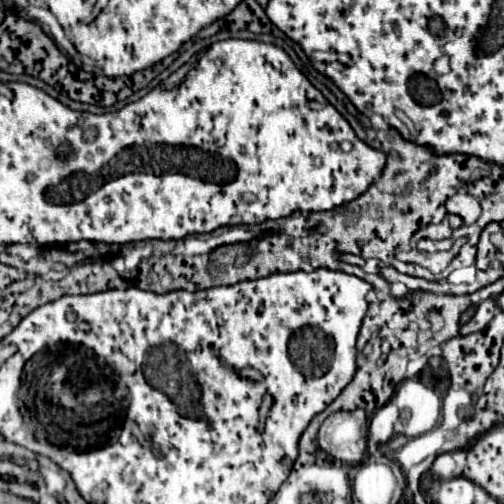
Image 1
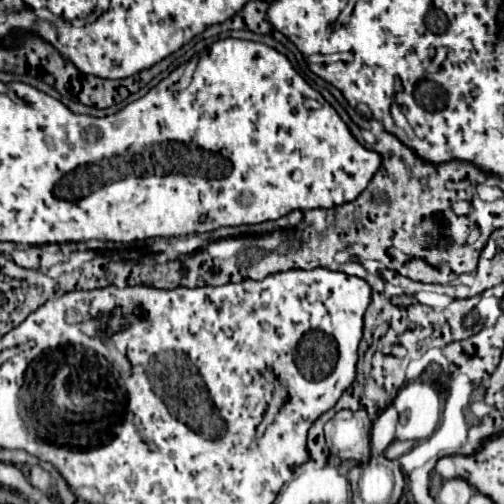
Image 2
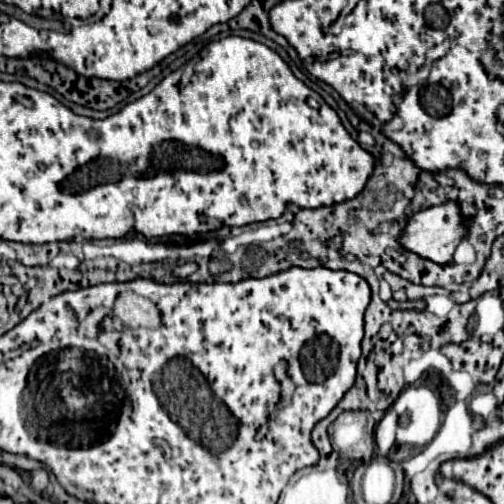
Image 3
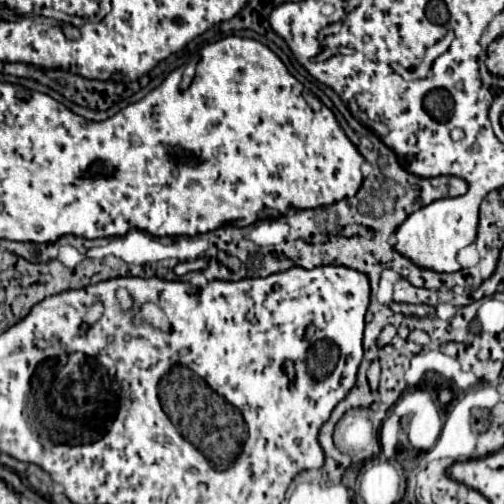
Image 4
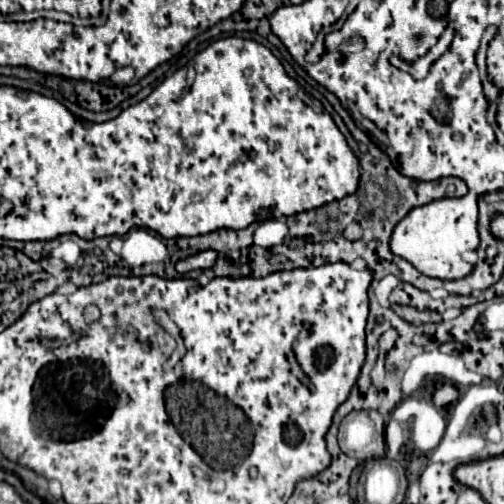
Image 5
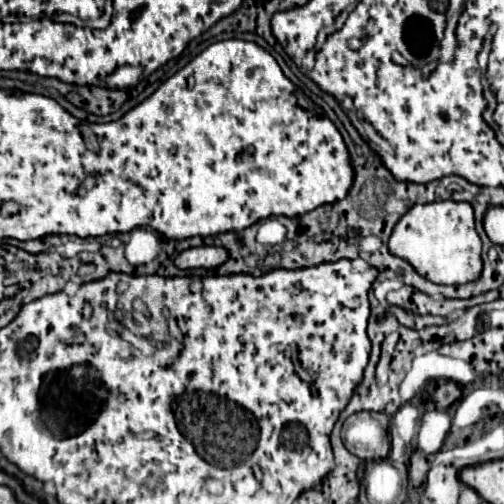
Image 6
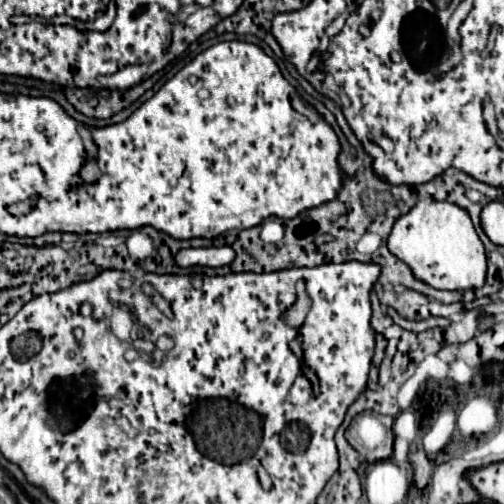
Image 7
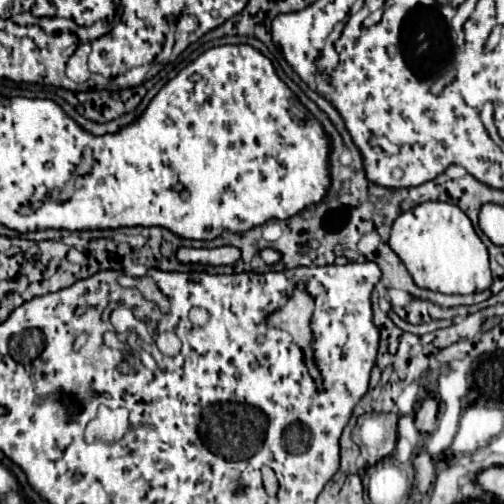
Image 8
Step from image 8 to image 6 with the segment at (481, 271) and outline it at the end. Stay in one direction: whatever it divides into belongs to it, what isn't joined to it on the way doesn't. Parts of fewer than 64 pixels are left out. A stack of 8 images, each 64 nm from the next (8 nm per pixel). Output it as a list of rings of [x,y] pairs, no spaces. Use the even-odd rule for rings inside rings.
[[[440,200],[416,204],[394,226],[388,248],[394,256],[410,262],[420,276],[436,284],[464,284],[476,280],[482,268],[482,242],[474,226],[474,208],[468,202]]]

